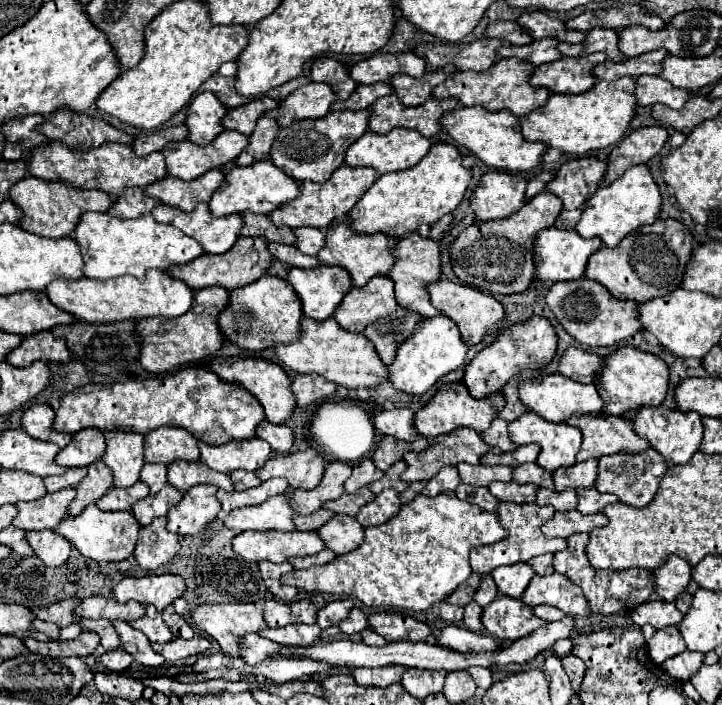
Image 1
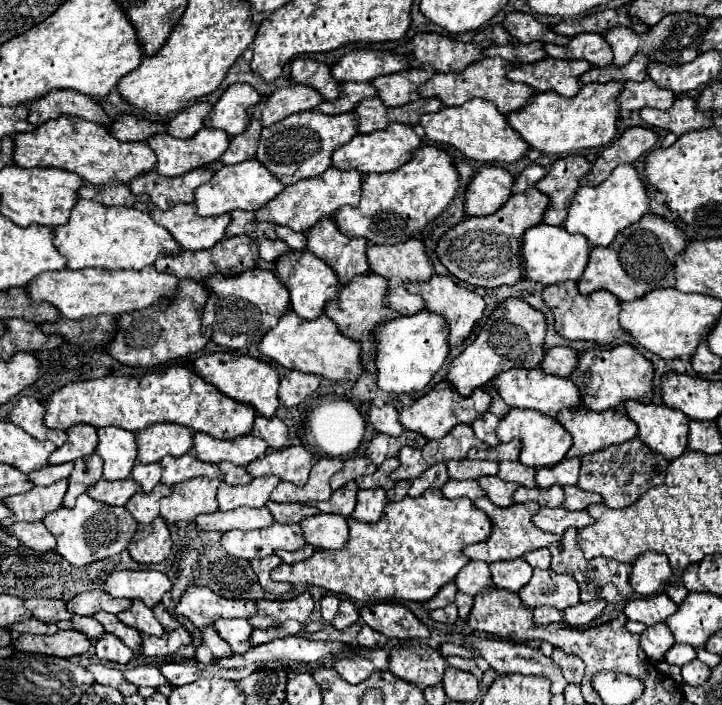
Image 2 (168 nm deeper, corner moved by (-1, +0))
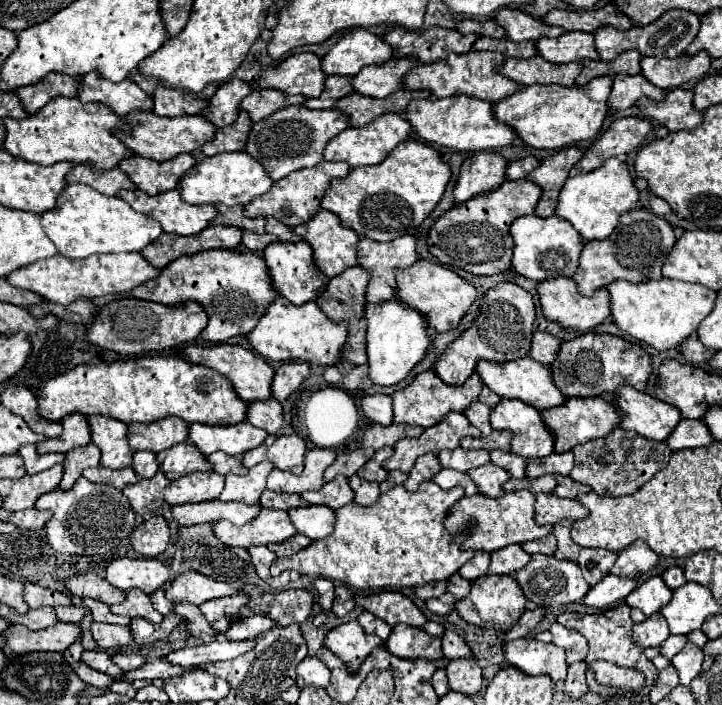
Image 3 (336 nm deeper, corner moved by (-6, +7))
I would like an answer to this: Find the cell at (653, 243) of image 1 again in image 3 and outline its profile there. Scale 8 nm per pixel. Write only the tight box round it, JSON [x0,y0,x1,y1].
[573,208,675,296]

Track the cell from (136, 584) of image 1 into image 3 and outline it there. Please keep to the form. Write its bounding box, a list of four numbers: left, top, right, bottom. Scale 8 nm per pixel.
[105,558,169,594]

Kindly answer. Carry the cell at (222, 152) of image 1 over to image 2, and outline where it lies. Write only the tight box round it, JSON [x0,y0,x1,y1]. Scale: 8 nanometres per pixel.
[148,127,230,177]

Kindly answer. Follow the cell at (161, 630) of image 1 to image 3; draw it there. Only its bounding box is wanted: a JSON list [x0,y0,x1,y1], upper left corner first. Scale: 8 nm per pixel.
[109,588,163,624]

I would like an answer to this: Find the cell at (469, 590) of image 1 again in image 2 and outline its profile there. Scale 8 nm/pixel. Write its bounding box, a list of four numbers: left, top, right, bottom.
[424,581,458,609]

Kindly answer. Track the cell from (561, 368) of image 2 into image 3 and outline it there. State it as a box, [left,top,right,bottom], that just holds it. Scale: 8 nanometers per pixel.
[529,330,561,364]

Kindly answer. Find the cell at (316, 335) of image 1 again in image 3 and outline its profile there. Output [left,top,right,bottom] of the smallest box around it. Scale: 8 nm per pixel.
[247,296,347,366]

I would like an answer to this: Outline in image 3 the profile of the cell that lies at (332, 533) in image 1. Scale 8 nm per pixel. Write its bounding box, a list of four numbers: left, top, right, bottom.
[287,506,335,540]

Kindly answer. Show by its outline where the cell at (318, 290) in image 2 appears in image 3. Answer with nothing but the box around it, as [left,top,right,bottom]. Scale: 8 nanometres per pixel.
[263,240,325,306]

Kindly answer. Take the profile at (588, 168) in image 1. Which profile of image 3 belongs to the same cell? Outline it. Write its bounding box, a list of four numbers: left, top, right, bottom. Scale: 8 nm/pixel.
[529,148,581,218]

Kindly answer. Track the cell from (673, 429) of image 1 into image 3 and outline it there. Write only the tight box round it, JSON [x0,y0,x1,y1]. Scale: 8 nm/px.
[615,386,681,440]

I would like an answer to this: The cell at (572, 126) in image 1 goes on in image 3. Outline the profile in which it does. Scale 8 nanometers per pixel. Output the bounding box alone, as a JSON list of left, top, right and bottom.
[493,76,611,150]

